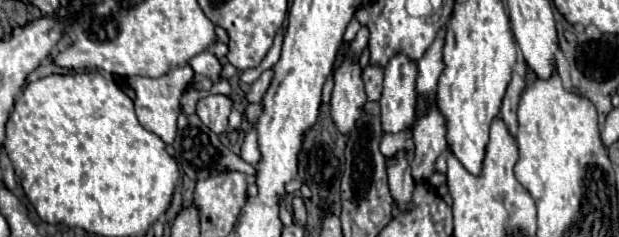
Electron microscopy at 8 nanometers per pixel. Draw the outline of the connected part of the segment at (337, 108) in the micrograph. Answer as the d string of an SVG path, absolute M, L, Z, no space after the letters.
M347 50L341 66L333 72L333 92L331 92L331 102L329 102L331 116L343 134L349 134L349 128L353 128L353 124L357 124L357 116L361 116L361 104L365 104L365 100L367 100L367 96L365 96L365 88L363 88L359 62L353 58L351 50Z

